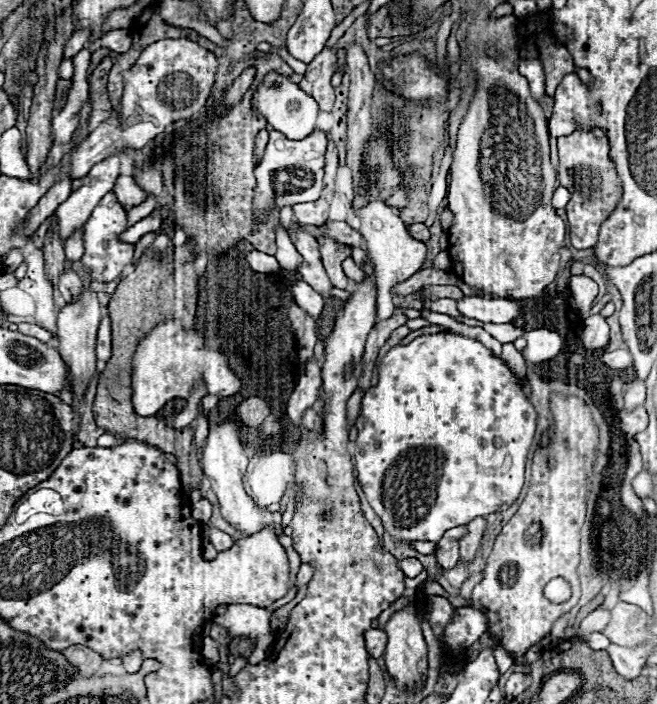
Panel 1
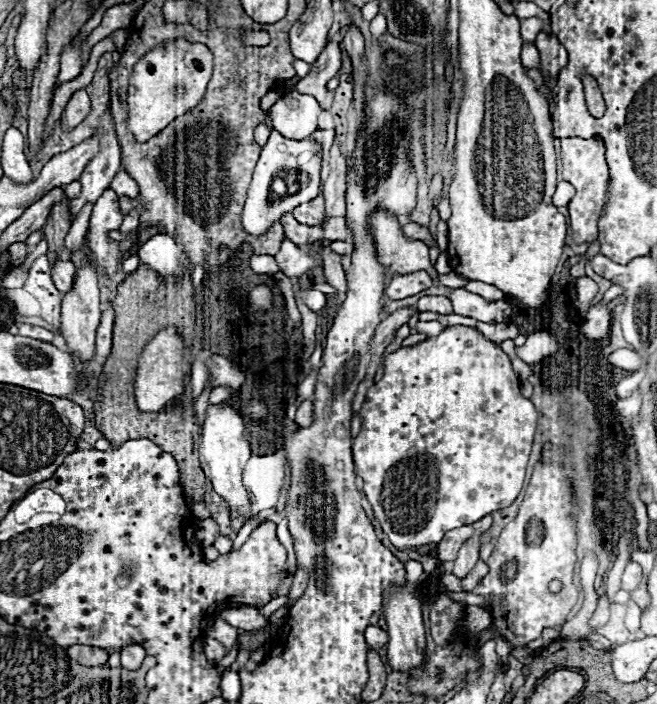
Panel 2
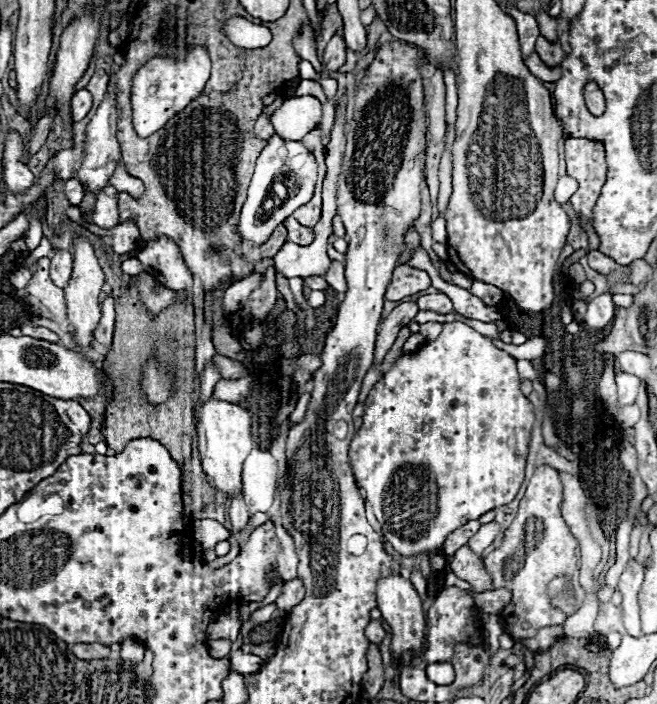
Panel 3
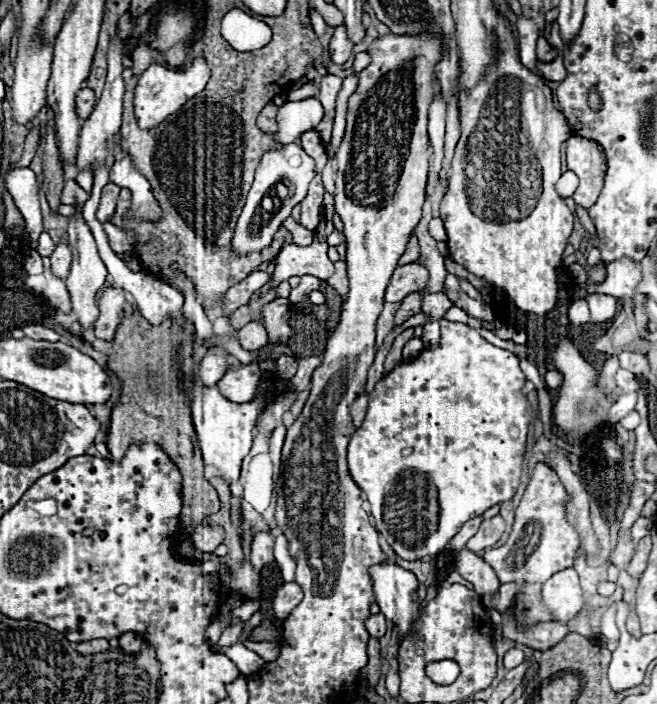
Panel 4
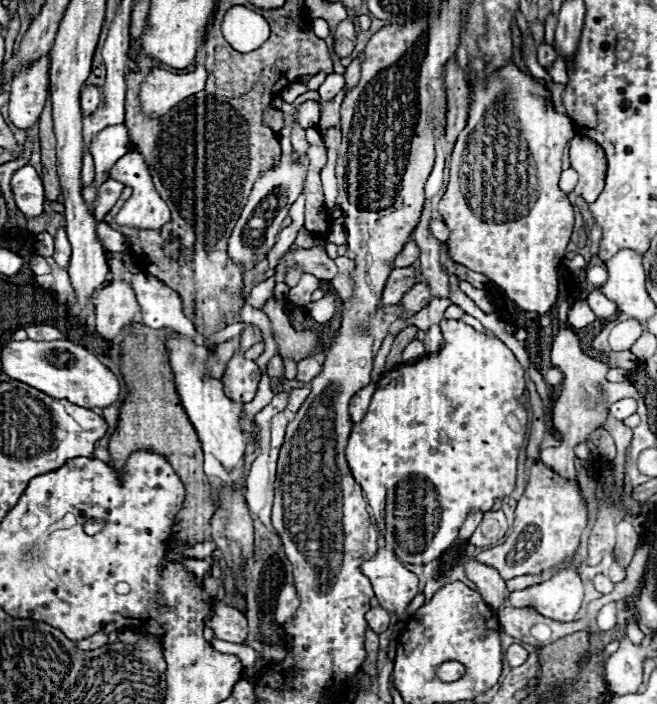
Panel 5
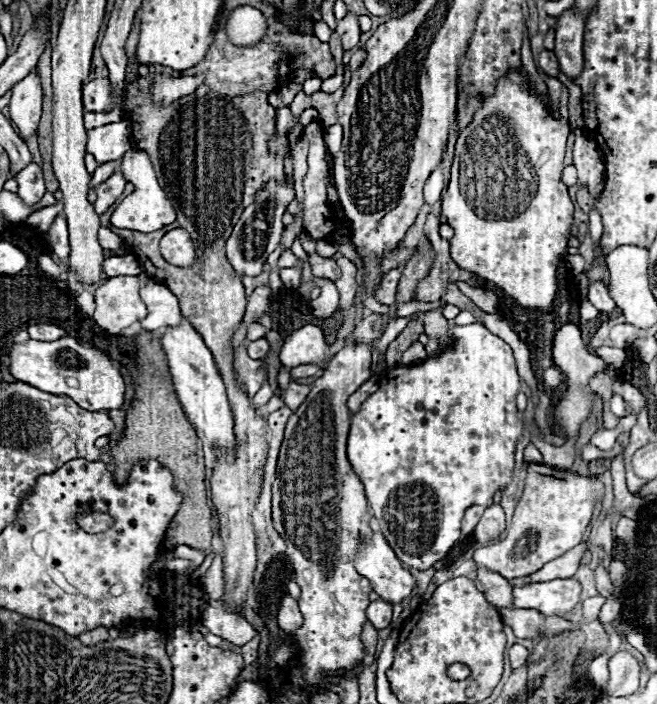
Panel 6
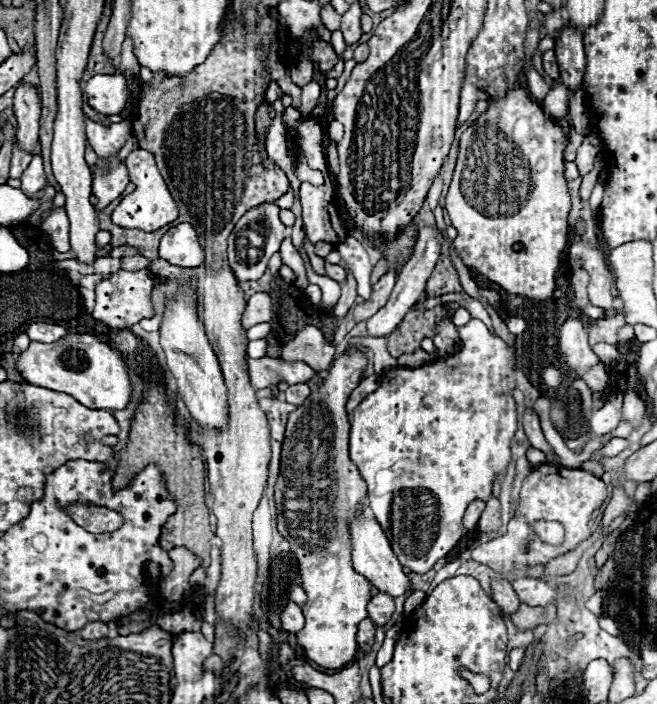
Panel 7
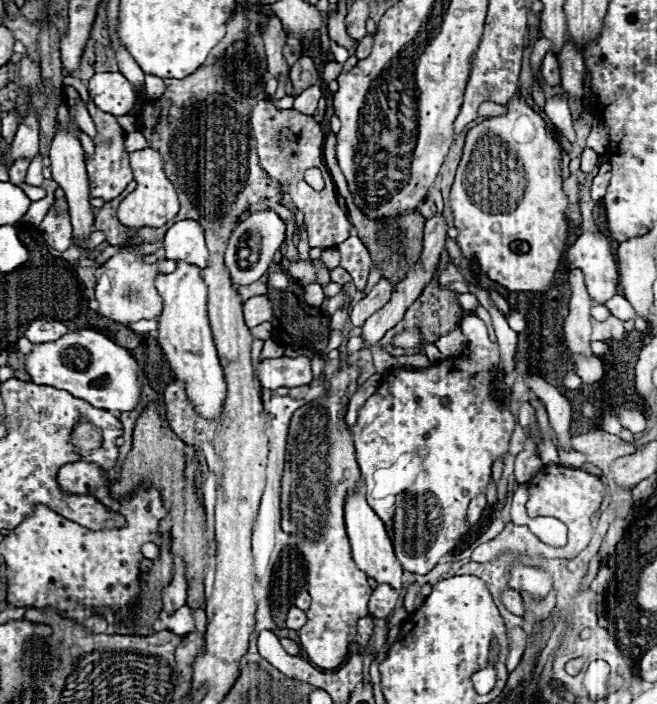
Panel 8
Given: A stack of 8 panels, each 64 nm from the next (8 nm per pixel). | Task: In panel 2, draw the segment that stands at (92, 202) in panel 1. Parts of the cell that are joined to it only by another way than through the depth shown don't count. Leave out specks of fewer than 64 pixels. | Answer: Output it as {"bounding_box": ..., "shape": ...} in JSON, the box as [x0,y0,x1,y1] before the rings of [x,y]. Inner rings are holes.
{"bounding_box":[68,112,120,220],"shape":[[[106,112],[102,116],[96,132],[102,134],[102,138],[100,138],[102,150],[100,150],[100,154],[96,154],[96,158],[92,158],[92,162],[86,166],[84,174],[80,176],[80,182],[82,182],[80,196],[68,200],[70,220],[78,218],[80,210],[86,202],[96,202],[102,196],[102,192],[110,188],[110,182],[120,172],[120,144],[116,140],[114,122],[112,122],[110,112]]]}

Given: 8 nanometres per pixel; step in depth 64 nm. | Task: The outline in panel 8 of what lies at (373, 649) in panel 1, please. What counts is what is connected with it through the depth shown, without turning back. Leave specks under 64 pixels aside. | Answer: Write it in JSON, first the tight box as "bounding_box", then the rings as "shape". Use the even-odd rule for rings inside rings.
{"bounding_box":[368,584,398,620],"shape":[[[378,584],[370,602],[368,602],[368,610],[370,610],[370,616],[372,618],[380,618],[380,620],[386,620],[394,606],[396,606],[396,600],[398,600],[398,592],[392,590],[390,586],[384,586],[384,584]]]}

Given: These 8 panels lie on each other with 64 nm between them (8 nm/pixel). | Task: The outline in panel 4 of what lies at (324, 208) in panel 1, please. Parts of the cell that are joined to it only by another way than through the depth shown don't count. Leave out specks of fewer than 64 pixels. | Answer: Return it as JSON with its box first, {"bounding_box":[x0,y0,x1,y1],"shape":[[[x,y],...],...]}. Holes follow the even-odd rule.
{"bounding_box":[300,186,322,230],"shape":[[[312,186],[312,190],[320,190],[318,196],[314,196],[314,192],[308,196],[308,202],[302,202],[302,210],[300,210],[300,224],[308,230],[316,230],[318,222],[320,222],[320,210],[322,210],[322,186]]]}

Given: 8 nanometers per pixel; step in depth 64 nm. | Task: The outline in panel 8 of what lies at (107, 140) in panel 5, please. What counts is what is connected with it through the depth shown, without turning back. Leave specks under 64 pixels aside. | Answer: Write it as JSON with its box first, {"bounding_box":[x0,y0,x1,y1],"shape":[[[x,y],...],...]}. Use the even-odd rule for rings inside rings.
{"bounding_box":[76,98,98,138],"shape":[[[80,98],[76,100],[76,122],[78,122],[78,126],[80,126],[88,136],[92,136],[92,138],[98,136],[98,130],[96,130],[94,122],[92,122],[92,118],[90,118],[88,110],[84,108],[84,104],[82,104]]]}

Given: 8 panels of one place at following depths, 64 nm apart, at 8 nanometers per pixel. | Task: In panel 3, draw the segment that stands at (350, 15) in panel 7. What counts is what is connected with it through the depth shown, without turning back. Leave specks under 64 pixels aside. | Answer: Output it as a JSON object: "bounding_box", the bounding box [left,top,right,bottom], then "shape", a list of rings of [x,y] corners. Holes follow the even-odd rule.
{"bounding_box":[320,30,346,76],"shape":[[[338,30],[334,34],[334,38],[328,42],[326,46],[326,52],[322,56],[322,64],[324,64],[324,72],[320,76],[330,76],[330,72],[336,72],[340,70],[340,66],[344,64],[346,60],[346,44],[344,44],[344,36],[342,36],[342,30]]]}

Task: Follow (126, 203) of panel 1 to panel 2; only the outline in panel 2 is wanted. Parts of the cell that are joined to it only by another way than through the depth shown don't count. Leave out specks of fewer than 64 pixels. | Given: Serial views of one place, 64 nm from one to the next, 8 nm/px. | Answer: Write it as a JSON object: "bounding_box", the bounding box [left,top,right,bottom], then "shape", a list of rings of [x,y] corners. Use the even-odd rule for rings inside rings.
{"bounding_box":[110,170,140,198],"shape":[[[120,170],[120,174],[116,174],[116,178],[112,180],[112,186],[110,186],[118,196],[128,196],[128,198],[138,198],[140,190],[138,190],[138,184],[124,172]]]}

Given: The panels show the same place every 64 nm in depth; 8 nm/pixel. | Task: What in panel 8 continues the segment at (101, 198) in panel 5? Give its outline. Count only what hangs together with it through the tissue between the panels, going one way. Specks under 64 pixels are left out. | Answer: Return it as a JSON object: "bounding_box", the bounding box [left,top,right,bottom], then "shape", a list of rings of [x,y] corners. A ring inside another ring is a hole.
{"bounding_box":[86,102,132,202],"shape":[[[92,102],[88,104],[88,112],[98,128],[98,138],[100,138],[100,144],[96,144],[94,158],[86,160],[86,168],[88,168],[88,176],[90,176],[90,198],[102,198],[104,202],[110,202],[116,196],[120,196],[120,192],[132,182],[128,152],[124,152],[126,134],[120,130],[120,126],[112,114],[104,114],[102,110],[96,110],[96,106],[92,106]]]}

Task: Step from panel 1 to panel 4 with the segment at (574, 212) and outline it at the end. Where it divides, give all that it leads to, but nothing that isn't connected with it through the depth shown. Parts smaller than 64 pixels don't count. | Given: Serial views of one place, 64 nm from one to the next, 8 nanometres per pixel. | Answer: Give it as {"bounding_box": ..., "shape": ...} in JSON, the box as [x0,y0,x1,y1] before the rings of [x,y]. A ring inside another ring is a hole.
{"bounding_box":[566,136,606,210],"shape":[[[572,136],[566,142],[566,162],[568,170],[572,170],[580,178],[580,186],[572,194],[572,198],[578,206],[588,210],[598,200],[598,194],[604,184],[606,174],[604,150],[594,140]]]}

